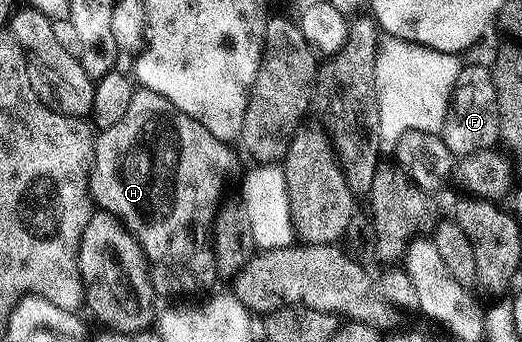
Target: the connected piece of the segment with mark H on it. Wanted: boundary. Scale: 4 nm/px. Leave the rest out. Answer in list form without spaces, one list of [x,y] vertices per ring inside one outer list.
[[[138,87],[134,91],[131,103],[127,105],[127,110],[123,113],[123,118],[119,118],[119,122],[115,122],[115,126],[104,129],[94,139],[93,165],[89,167],[89,194],[93,198],[94,205],[100,211],[110,212],[116,220],[120,220],[125,225],[129,235],[136,238],[137,245],[141,248],[141,253],[145,256],[145,262],[149,266],[149,281],[152,282],[154,293],[158,297],[185,296],[181,298],[189,298],[192,297],[189,296],[192,292],[201,292],[204,288],[211,287],[213,283],[218,283],[219,277],[215,254],[213,253],[211,233],[213,231],[213,222],[217,219],[217,209],[222,203],[221,191],[225,188],[223,178],[233,168],[233,152],[229,148],[232,147],[226,141],[220,140],[215,134],[211,134],[211,130],[207,130],[205,126],[195,122],[195,118],[191,118],[175,106],[171,106],[171,102],[167,102],[167,98],[163,98],[143,87]]]

